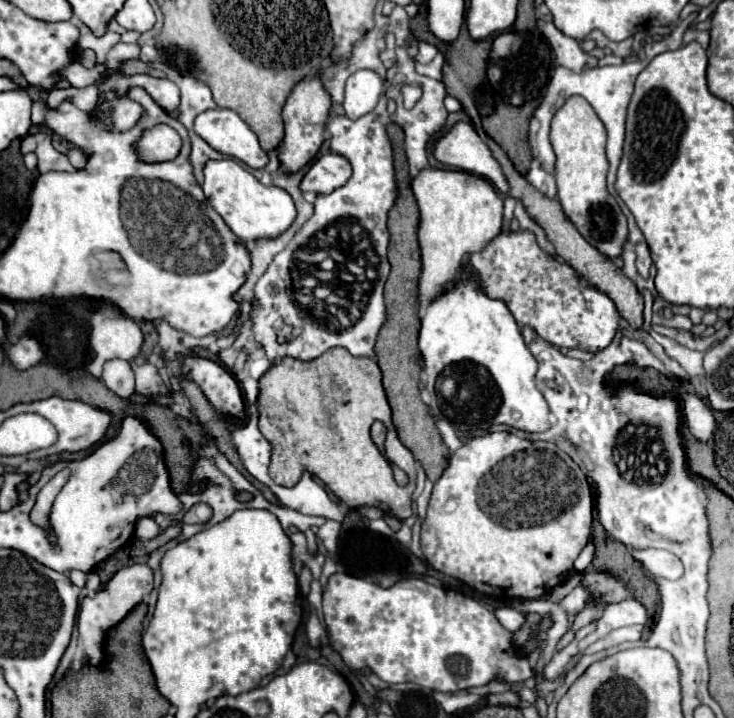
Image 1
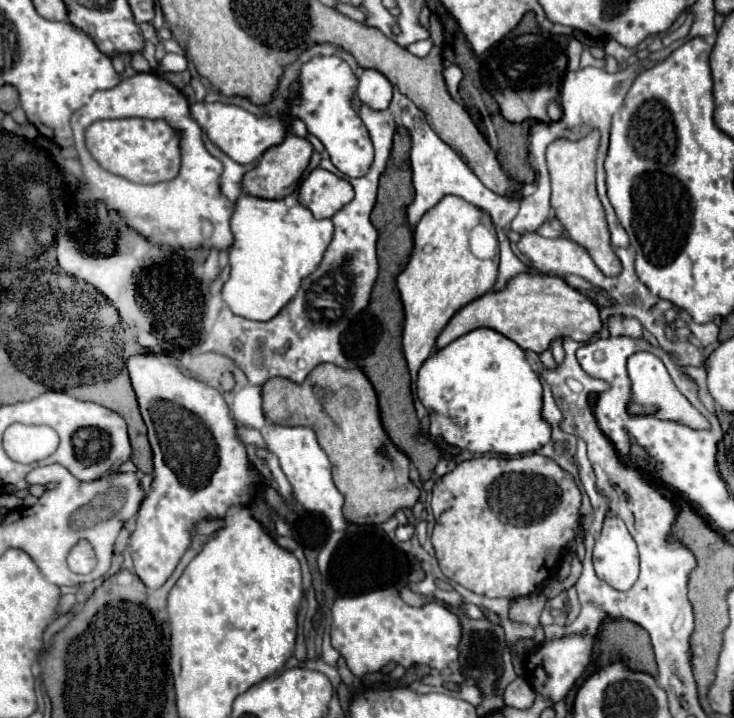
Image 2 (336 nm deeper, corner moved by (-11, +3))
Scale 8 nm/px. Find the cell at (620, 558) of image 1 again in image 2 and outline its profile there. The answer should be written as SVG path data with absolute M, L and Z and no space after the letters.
M624 618L606 620L600 628L594 648L598 650L594 652L596 657L577 680L577 688L597 669L596 665L604 666L616 658L626 658L632 670L644 670L656 676L656 662L654 662L654 650L650 644L650 636L642 626L630 620L624 620Z

